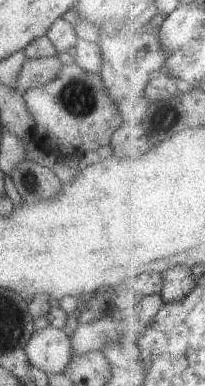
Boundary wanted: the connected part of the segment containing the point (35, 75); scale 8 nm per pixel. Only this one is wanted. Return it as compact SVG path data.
M56 57L26 58L19 73L16 73L17 89L21 93L29 88L50 82L62 67Z

